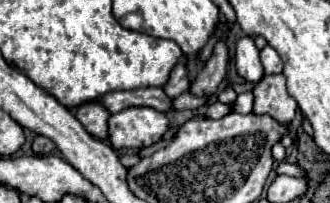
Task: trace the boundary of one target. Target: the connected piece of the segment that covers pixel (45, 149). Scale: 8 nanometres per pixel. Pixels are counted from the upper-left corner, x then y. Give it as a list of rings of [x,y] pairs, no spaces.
[[[35,136],[33,140],[33,152],[35,154],[49,154],[51,150],[55,150],[55,142],[45,138],[45,136]]]

